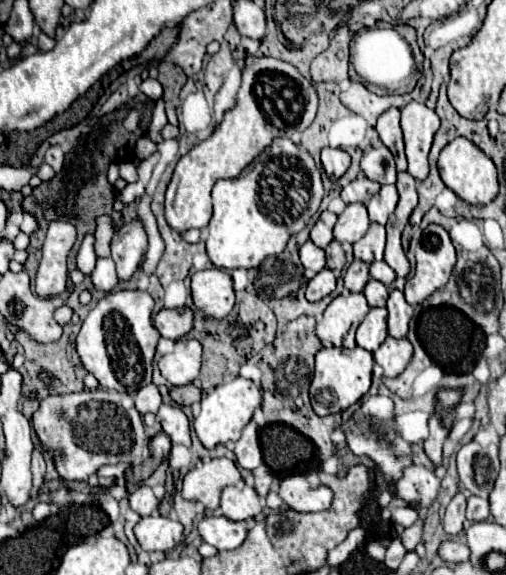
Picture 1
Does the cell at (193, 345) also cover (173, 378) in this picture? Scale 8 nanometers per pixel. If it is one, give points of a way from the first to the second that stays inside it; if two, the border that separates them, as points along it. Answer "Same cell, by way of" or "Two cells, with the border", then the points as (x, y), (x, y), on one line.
Same cell, by way of (180, 362)

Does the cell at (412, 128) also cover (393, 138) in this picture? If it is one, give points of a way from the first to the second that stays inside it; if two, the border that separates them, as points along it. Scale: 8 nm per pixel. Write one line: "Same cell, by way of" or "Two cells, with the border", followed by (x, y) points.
Two cells, with the border (400, 110), (400, 126), (403, 132), (404, 150), (408, 161), (407, 172)

